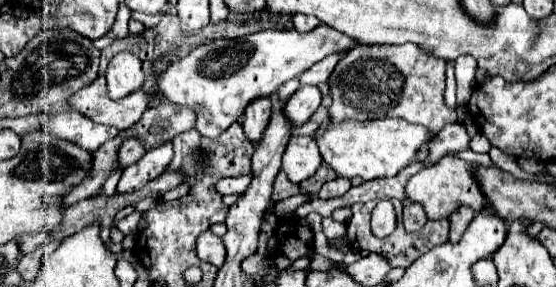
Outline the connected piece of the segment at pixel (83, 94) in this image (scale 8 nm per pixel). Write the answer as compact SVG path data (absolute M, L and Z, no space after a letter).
M99 75L91 85L79 89L77 93L73 93L67 99L67 103L73 111L89 117L95 123L113 125L121 131L125 127L135 125L141 119L149 101L153 101L153 95L147 95L143 89L139 89L119 101L109 99L103 75Z

